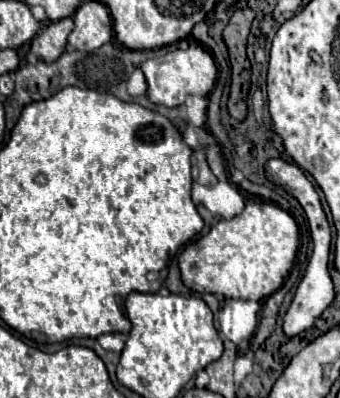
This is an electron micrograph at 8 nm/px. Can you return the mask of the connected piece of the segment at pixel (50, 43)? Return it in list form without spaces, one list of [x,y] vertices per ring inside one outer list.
[[[72,17],[52,21],[32,39],[32,53],[46,63],[56,61],[66,51],[66,37],[70,35],[72,29],[74,29]]]

